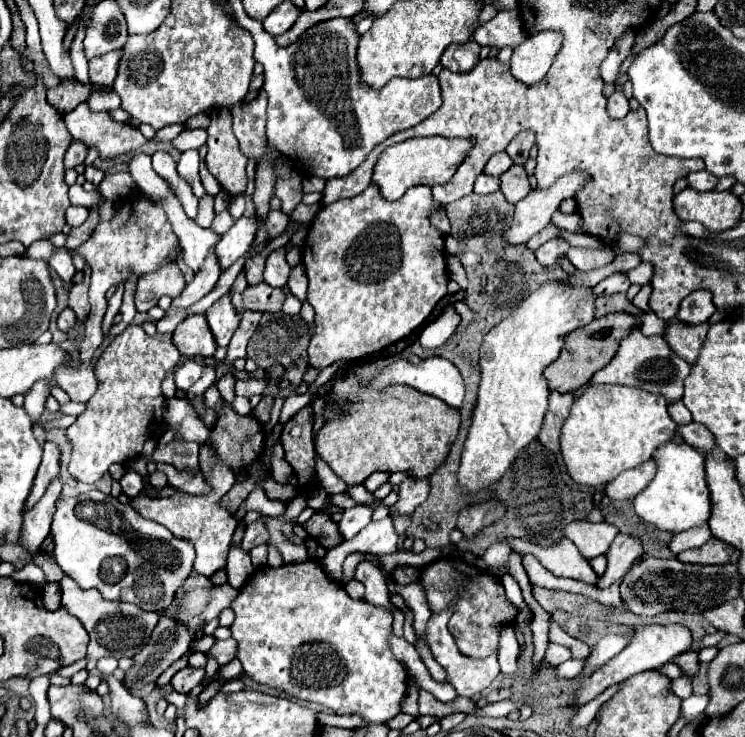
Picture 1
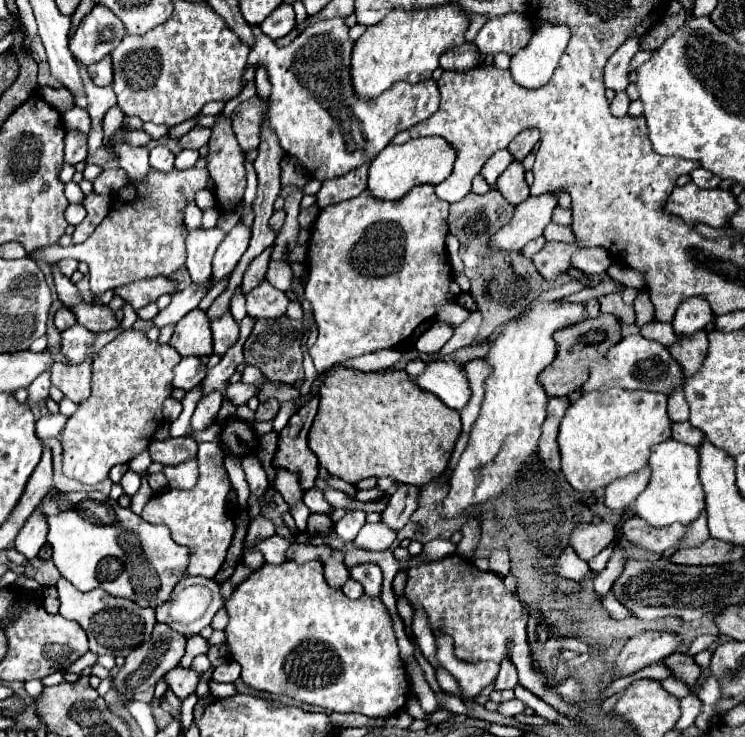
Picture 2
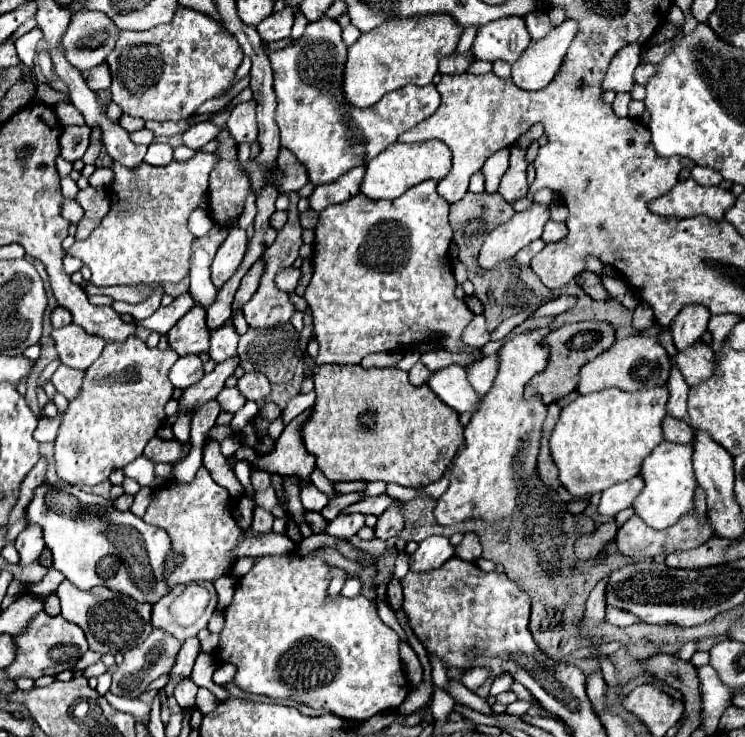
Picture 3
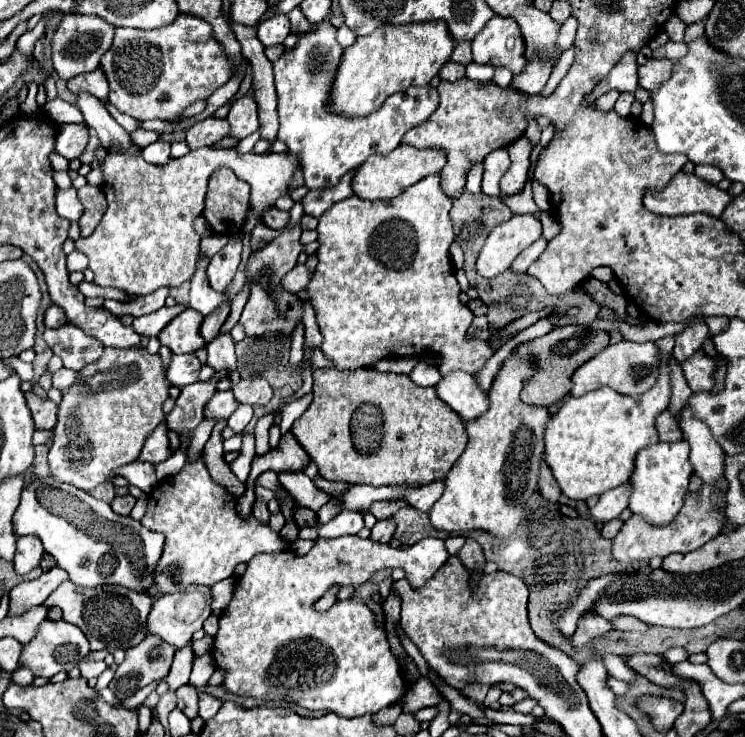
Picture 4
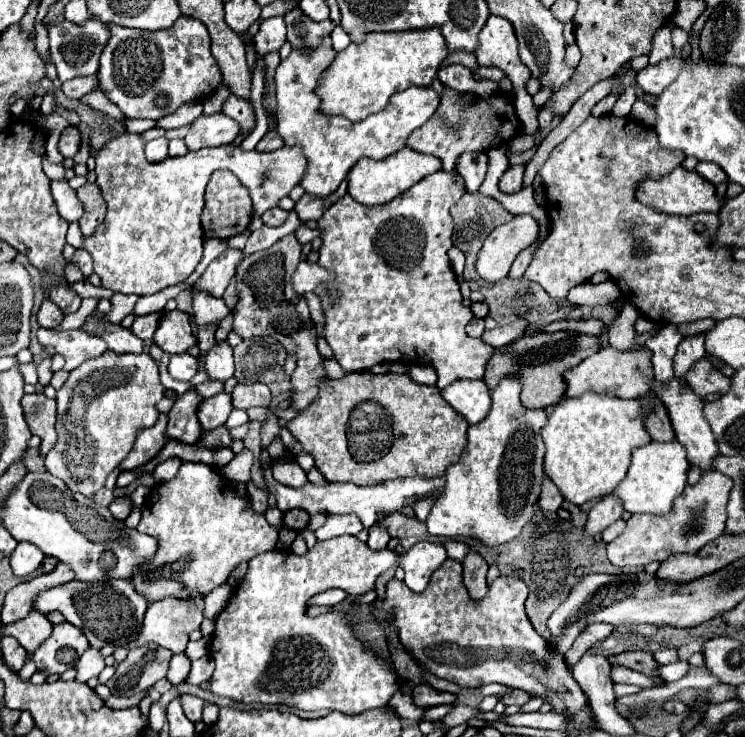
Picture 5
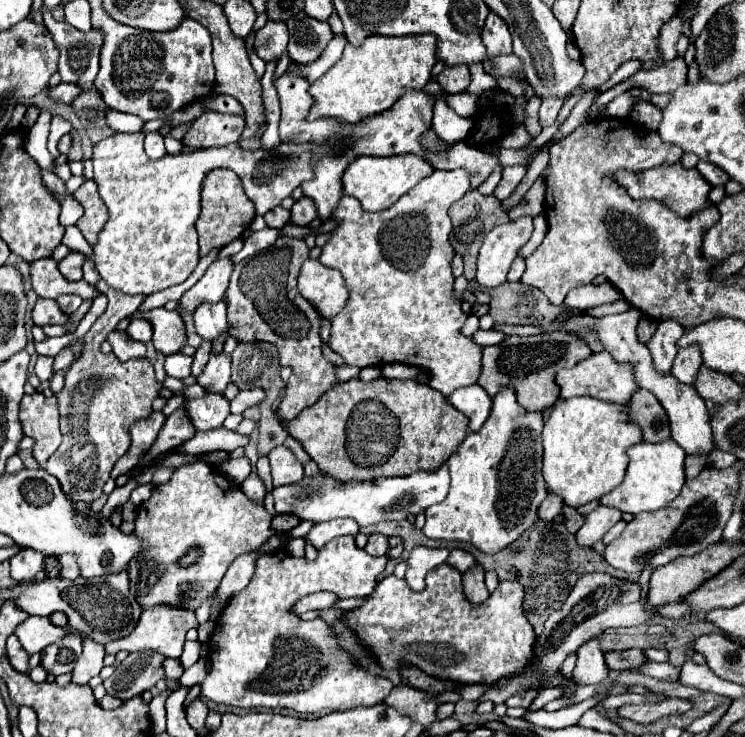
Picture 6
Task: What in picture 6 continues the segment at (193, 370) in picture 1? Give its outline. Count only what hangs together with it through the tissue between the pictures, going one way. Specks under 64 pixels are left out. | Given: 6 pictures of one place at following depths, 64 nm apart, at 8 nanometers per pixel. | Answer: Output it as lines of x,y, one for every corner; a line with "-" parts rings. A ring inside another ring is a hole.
178,352
178,354
172,354
172,356
166,356
166,362
164,362
164,368
166,368
166,374
168,376
174,376
174,378
188,378
190,376
190,366
192,366
192,358

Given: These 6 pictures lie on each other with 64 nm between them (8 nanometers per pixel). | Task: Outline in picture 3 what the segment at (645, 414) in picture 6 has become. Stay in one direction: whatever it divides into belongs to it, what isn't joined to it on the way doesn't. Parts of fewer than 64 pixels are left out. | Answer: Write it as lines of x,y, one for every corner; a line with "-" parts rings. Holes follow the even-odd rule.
670,416
664,418
662,430
664,430
666,440
680,442
680,444
692,444
694,436
696,436
694,428
686,420
676,420
676,418
670,418

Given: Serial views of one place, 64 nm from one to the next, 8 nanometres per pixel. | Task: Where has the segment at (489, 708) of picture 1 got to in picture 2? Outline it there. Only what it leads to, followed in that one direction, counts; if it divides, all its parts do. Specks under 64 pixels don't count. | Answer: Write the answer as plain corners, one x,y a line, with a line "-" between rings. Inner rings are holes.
514,698
514,700
508,700
508,702
502,702
502,704
498,704
498,714
502,714
502,716
516,716
516,714
520,714
520,712
524,712
524,704
518,700
518,698

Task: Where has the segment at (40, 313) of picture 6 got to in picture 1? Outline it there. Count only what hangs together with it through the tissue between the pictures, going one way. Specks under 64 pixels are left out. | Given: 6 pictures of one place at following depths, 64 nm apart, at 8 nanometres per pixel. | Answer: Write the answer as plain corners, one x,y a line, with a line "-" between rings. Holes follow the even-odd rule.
66,308
66,310
58,316
58,328
60,328
62,332
68,332
68,330
74,326
74,322
76,322
76,314
74,314
74,310
70,310
70,308

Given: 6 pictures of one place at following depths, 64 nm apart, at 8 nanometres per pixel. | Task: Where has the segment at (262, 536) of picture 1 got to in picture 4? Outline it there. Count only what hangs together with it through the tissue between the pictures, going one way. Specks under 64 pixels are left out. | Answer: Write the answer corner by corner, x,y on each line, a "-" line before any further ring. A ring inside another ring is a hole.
256,500
252,514
254,514
254,518
260,520
262,524
268,524
268,520
270,520
270,516
272,516
270,510
268,510
268,506
266,506
266,502
262,502
262,500

